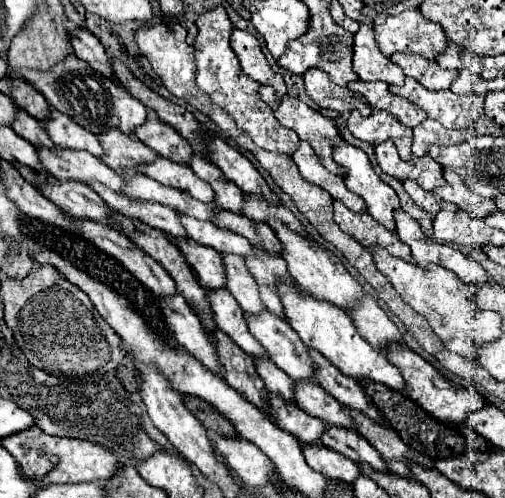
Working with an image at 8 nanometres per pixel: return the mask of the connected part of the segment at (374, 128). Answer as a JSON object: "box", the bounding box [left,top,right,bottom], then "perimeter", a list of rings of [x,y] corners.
{"box":[347,109,411,159],"perimeter":[[[357,109],[351,111],[351,117],[347,121],[347,129],[353,133],[353,137],[367,141],[371,145],[377,145],[385,139],[391,141],[401,141],[405,137],[405,143],[395,143],[401,159],[411,159],[411,127],[403,127],[399,119],[395,119],[389,111],[373,111],[369,117],[361,117]]]}

